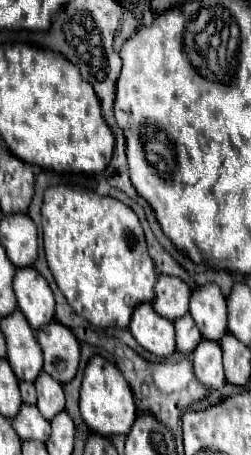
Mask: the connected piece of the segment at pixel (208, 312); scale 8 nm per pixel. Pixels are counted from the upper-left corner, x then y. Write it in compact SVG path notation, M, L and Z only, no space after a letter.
M207 284L191 294L189 314L207 340L219 342L227 332L227 304L217 284Z

